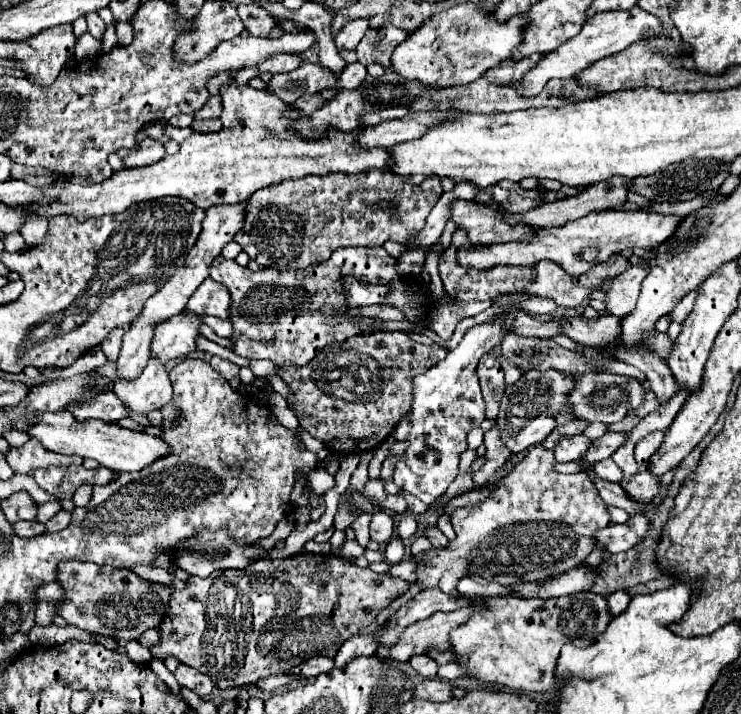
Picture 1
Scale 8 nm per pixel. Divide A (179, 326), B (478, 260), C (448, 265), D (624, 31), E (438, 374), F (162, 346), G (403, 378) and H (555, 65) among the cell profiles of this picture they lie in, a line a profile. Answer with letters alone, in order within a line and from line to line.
A F
B
C
D H
E
G

